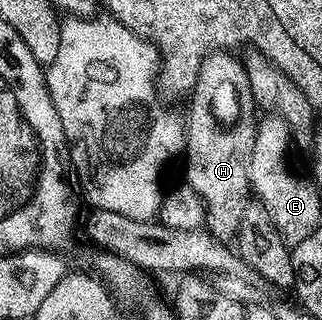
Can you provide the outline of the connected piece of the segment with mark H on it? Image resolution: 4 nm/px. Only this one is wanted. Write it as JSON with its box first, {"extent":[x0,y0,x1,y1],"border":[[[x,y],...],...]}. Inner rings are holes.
{"extent":[183,51,258,243],"border":[[[213,51],[204,58],[196,86],[192,89],[188,105],[188,119],[186,118],[186,132],[184,134],[183,180],[202,199],[204,204],[204,225],[212,236],[228,243],[236,236],[242,223],[242,215],[250,204],[253,196],[248,164],[250,155],[254,151],[256,126],[258,124],[258,108],[252,97],[251,85],[248,82],[246,65],[238,61],[236,56],[226,51]],[[223,113],[232,113],[232,121],[224,122]]]}

